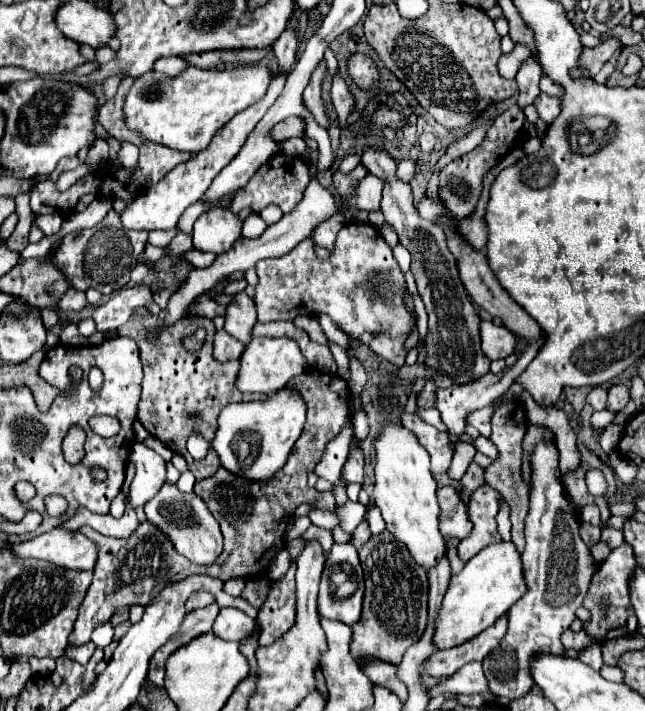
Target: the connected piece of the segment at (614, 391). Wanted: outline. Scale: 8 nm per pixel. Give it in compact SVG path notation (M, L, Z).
M613 385L609 389L609 399L607 399L607 409L609 411L621 411L629 401L629 389L625 385Z

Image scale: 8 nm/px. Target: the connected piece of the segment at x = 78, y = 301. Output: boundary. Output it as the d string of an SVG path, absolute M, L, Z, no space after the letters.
M73 287L57 299L57 307L61 307L63 311L81 311L85 305L87 305L85 293L83 291L73 291Z

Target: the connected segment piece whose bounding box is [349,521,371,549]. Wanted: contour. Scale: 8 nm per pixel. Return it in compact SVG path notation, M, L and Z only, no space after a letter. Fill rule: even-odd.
M363 521L355 531L353 531L353 535L351 535L351 545L353 547L357 547L357 549L361 549L367 541L369 541L369 537L371 537L371 531L369 531L369 525L367 525L367 521Z

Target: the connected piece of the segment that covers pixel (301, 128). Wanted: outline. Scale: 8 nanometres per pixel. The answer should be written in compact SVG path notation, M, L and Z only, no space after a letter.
M289 117L289 119L283 119L279 121L273 129L271 129L271 137L281 143L281 141L287 141L291 137L303 137L305 135L305 119L301 117Z

